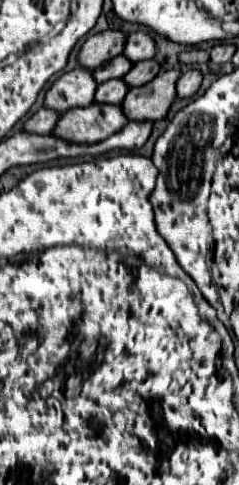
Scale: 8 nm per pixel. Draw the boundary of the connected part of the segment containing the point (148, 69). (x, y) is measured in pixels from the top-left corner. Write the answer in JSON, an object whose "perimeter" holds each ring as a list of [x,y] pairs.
{"perimeter":[[[144,60],[132,66],[132,70],[122,78],[130,88],[134,86],[144,86],[146,82],[150,82],[160,70],[160,64],[156,60]]]}

